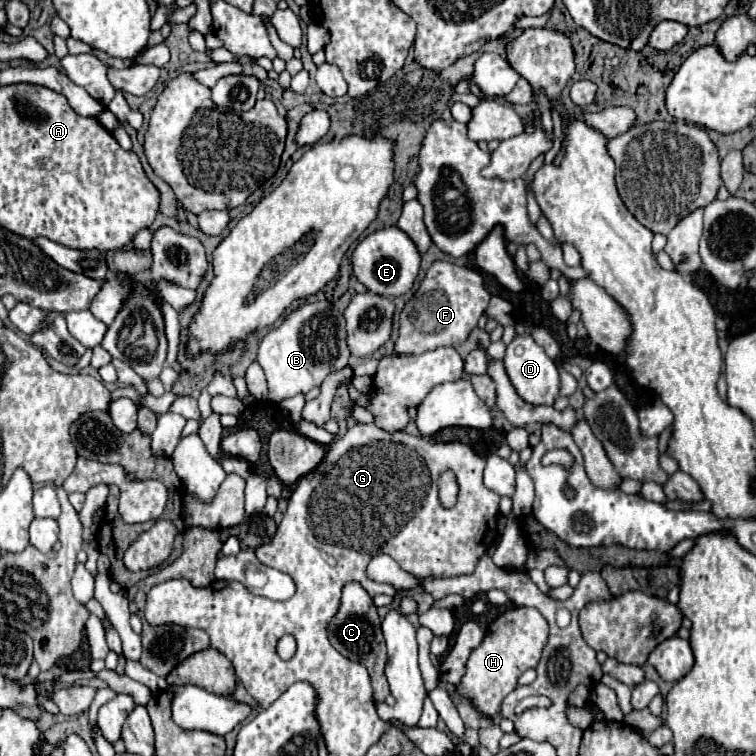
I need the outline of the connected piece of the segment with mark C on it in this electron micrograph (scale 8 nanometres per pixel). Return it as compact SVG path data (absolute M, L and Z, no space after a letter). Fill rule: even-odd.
M351 582L343 588L341 608L329 624L329 640L345 658L349 658L353 662L359 662L369 670L375 702L385 702L385 698L389 696L389 684L385 682L387 652L385 652L385 646L381 646L383 644L383 634L381 634L381 626L379 626L379 616L377 616L377 608L373 606L367 592L355 582ZM381 654L385 654L385 658L381 658Z

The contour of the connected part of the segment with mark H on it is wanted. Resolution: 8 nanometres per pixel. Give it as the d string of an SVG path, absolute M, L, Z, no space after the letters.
M526 606L509 608L491 622L483 642L473 650L467 670L455 686L455 694L469 702L479 714L487 718L497 716L501 712L503 698L517 686L519 676L527 668L535 668L539 664L548 636L548 622L537 609Z

